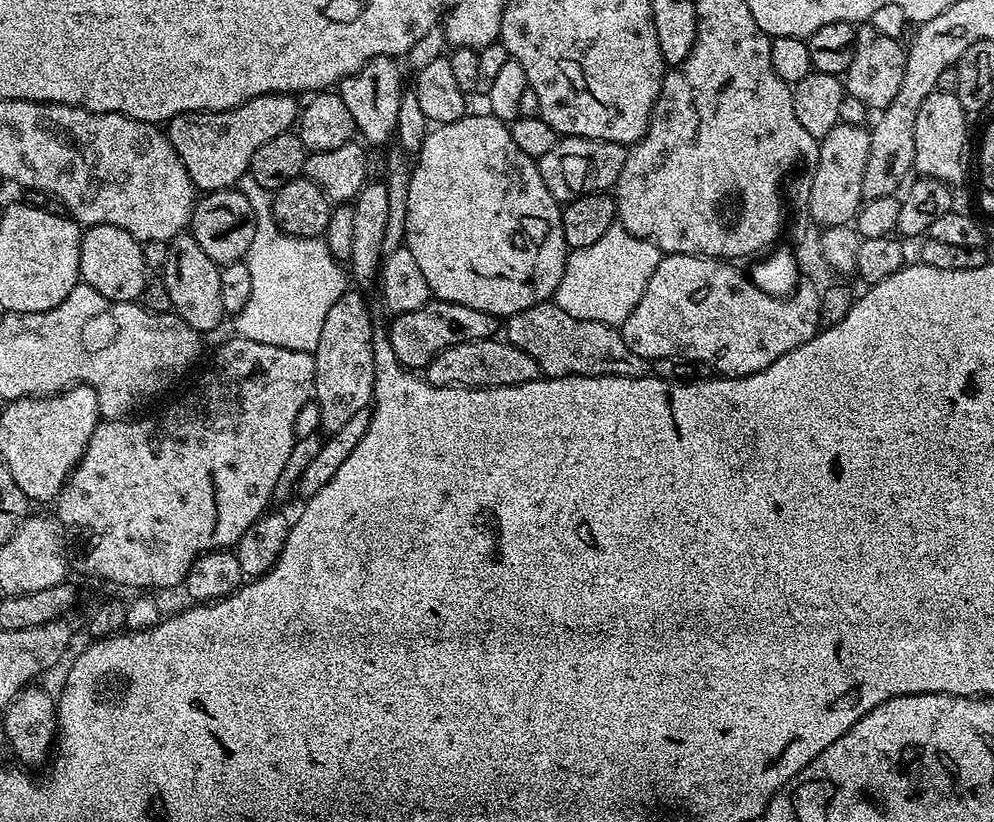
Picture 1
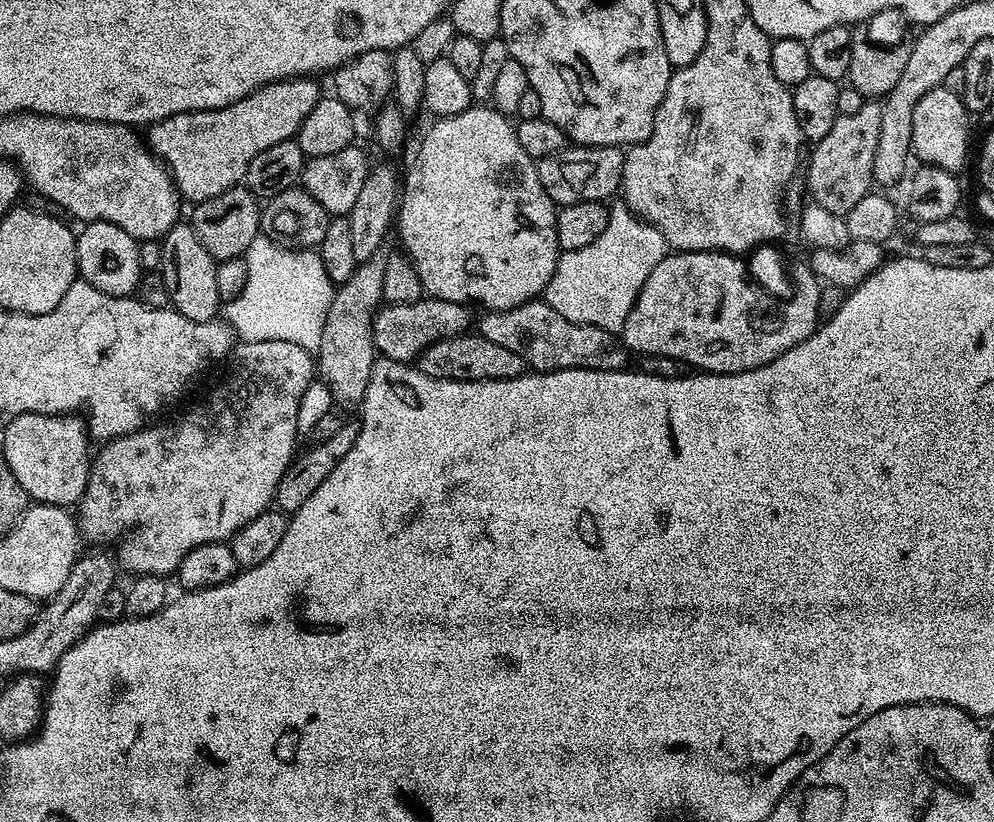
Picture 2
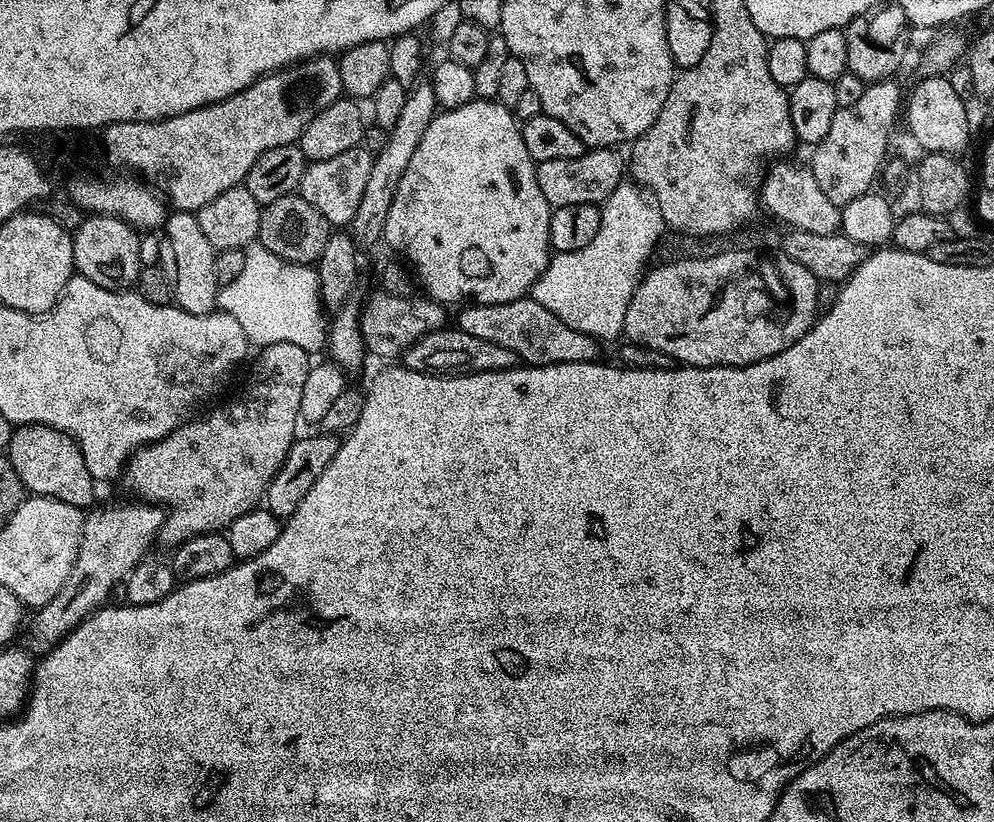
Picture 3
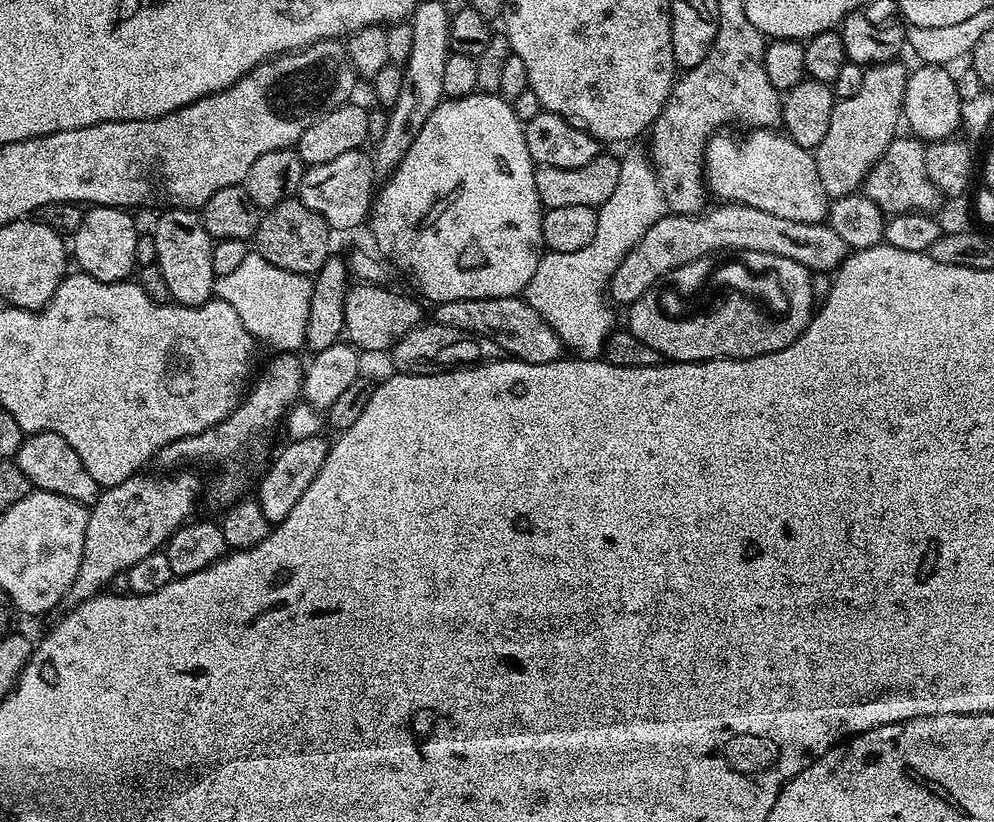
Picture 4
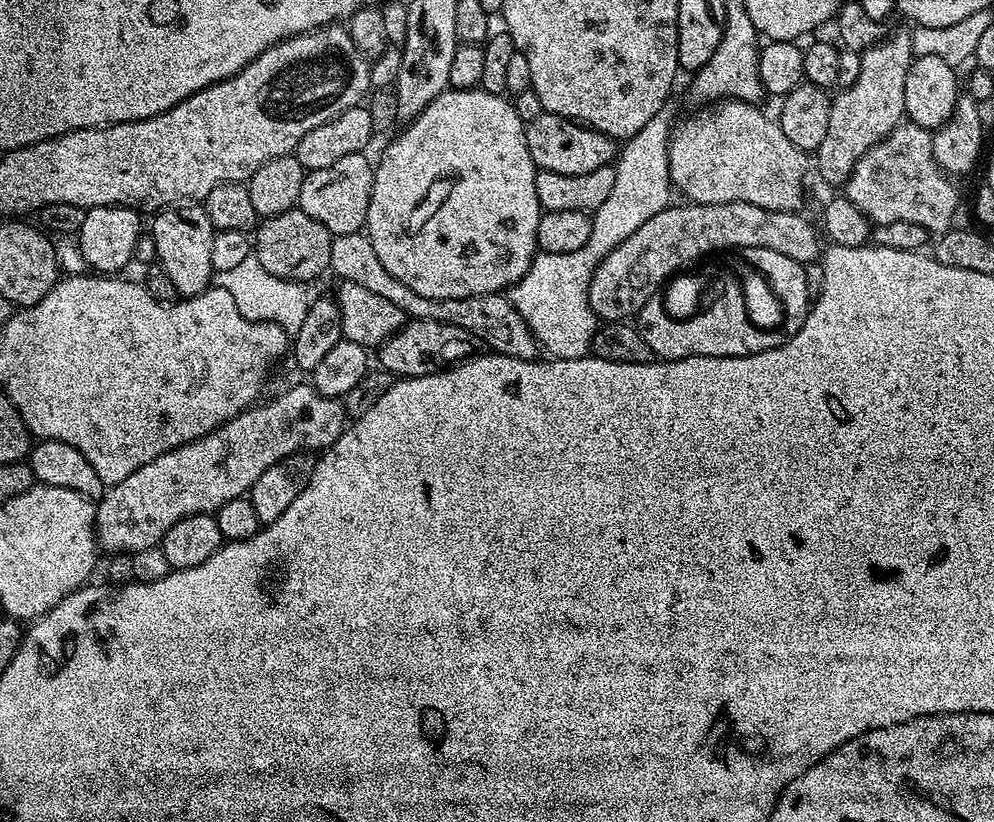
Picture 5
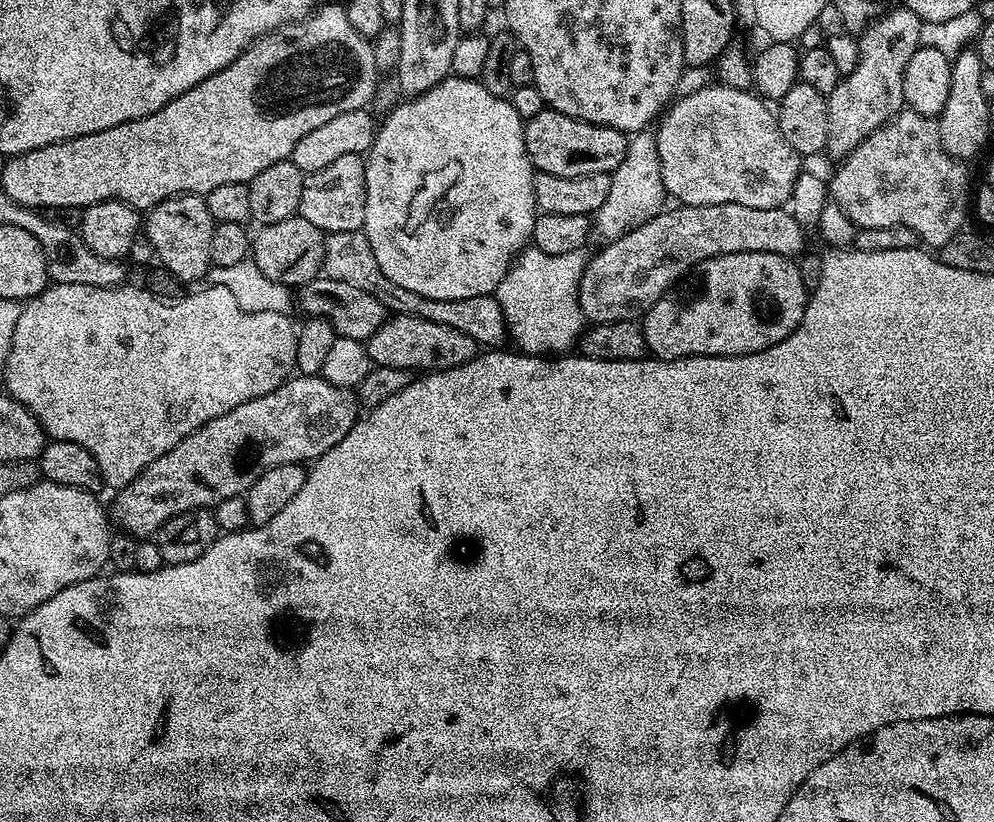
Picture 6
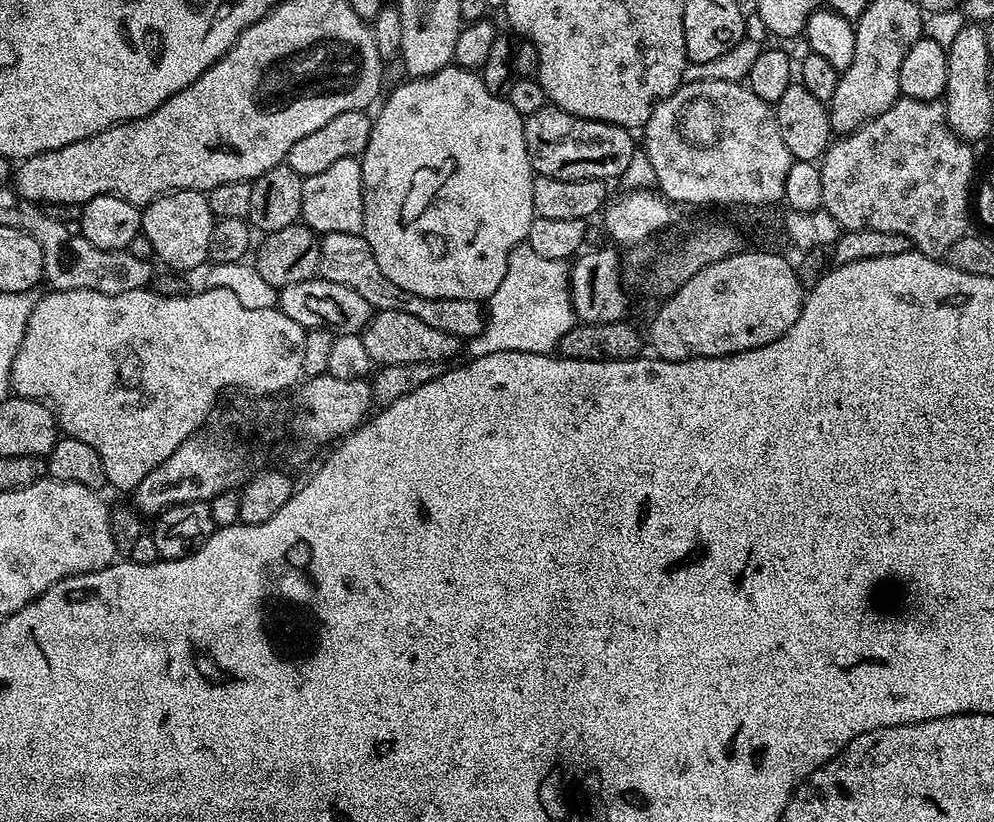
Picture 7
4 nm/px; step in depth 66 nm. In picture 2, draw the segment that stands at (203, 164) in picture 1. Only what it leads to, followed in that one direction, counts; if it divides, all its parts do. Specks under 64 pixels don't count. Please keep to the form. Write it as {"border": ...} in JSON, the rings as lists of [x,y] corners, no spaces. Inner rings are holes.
{"border":[[[293,76],[290,80],[279,80],[262,86],[230,106],[202,108],[199,112],[173,112],[170,118],[157,120],[147,129],[147,147],[168,169],[179,195],[185,201],[209,200],[228,188],[237,187],[243,181],[250,162],[254,162],[259,152],[270,150],[270,146],[278,146],[278,142],[286,142],[295,137],[302,122],[306,122],[306,114],[310,114],[310,110],[314,110],[314,106],[322,98],[320,84],[316,80],[319,79]]]}

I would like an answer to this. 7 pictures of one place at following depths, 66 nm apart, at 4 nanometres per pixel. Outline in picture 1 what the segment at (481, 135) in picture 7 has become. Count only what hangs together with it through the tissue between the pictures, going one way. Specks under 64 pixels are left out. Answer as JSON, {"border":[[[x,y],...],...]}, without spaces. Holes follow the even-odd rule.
{"border":[[[466,114],[458,122],[433,127],[428,137],[422,142],[420,151],[415,153],[406,202],[404,243],[411,254],[414,254],[414,259],[418,262],[423,277],[426,278],[426,285],[435,299],[458,302],[462,306],[474,306],[474,310],[482,310],[497,318],[507,318],[522,310],[530,310],[530,306],[551,301],[555,297],[558,282],[562,282],[562,274],[570,249],[562,234],[561,205],[552,197],[550,190],[546,190],[546,182],[542,182],[539,163],[531,160],[526,154],[522,154],[522,150],[518,150],[518,142],[514,142],[509,125],[505,121],[491,114],[472,115]]]}

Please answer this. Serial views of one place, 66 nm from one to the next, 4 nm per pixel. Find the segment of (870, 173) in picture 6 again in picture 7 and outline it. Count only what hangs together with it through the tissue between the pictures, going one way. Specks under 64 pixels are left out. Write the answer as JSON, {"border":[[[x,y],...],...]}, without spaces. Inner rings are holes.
{"border":[[[898,99],[894,102],[894,106],[890,106],[890,110],[878,114],[860,128],[855,128],[853,132],[841,135],[829,143],[828,149],[824,151],[818,164],[822,180],[822,206],[830,214],[830,218],[834,218],[834,222],[838,222],[845,232],[862,231],[869,228],[876,231],[886,230],[886,234],[902,234],[906,238],[910,238],[915,251],[921,252],[924,256],[942,258],[946,254],[946,250],[950,250],[950,246],[954,246],[954,242],[958,242],[958,238],[962,238],[969,231],[970,193],[974,188],[972,171],[976,168],[976,160],[972,157],[972,148],[971,143],[965,142],[953,134],[952,128],[948,124],[948,115],[944,113],[944,106],[940,100]]]}

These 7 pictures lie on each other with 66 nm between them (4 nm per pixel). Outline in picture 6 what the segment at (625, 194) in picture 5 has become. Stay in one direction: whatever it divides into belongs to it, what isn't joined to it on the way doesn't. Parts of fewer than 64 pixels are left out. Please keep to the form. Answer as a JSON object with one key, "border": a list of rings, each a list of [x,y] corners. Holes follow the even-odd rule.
{"border":[[[645,130],[642,132],[633,132],[628,136],[628,145],[626,146],[626,158],[622,158],[622,166],[618,166],[612,173],[610,173],[612,181],[610,182],[610,195],[607,196],[606,202],[602,202],[600,209],[594,213],[594,232],[598,237],[601,236],[601,241],[611,242],[617,240],[620,236],[625,236],[631,228],[637,228],[639,224],[644,224],[650,218],[654,218],[665,207],[666,193],[664,191],[664,183],[662,182],[662,162],[658,162],[658,142],[655,135],[651,131]],[[529,246],[508,267],[508,273],[502,278],[494,295],[496,301],[502,306],[509,337],[512,342],[518,344],[516,346],[523,353],[552,356],[571,351],[577,345],[579,336],[586,327],[584,311],[578,298],[582,274],[590,259],[589,253],[586,253],[587,251],[581,250],[570,254],[546,254],[534,246]]]}

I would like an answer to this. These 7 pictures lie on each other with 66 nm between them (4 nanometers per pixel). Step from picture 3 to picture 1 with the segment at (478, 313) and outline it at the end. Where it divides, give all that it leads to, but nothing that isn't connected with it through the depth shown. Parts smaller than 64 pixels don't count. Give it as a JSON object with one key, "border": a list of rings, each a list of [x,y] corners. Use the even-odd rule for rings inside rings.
{"border":[[[555,302],[530,306],[518,314],[507,317],[502,324],[502,336],[509,344],[526,350],[538,362],[545,377],[557,376],[621,376],[638,378],[645,375],[646,362],[630,346],[626,346],[619,327],[602,322],[575,320]]]}

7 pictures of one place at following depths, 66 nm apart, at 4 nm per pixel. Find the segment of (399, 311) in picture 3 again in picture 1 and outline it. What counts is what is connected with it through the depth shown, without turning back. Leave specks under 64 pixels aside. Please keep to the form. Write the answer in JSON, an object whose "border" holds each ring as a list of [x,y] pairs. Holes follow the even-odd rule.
{"border":[[[432,298],[418,310],[411,310],[410,313],[398,313],[391,317],[392,325],[387,325],[386,331],[390,343],[394,346],[394,355],[398,362],[406,370],[423,370],[428,363],[442,350],[450,346],[458,346],[460,342],[478,342],[479,340],[493,339],[501,331],[502,324],[497,317],[486,314],[482,310],[474,310],[474,306],[462,306],[458,302],[446,302]]]}

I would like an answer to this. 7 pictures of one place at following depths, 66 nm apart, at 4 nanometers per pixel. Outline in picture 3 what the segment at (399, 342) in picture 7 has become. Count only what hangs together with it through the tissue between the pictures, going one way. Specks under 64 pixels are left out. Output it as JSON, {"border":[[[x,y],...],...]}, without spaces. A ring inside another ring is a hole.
{"border":[[[445,326],[434,334],[418,338],[418,342],[404,352],[402,364],[418,376],[466,376],[470,372],[510,370],[517,367],[518,358],[514,350],[506,350],[506,346],[498,346],[498,342],[486,342],[455,326]]]}

